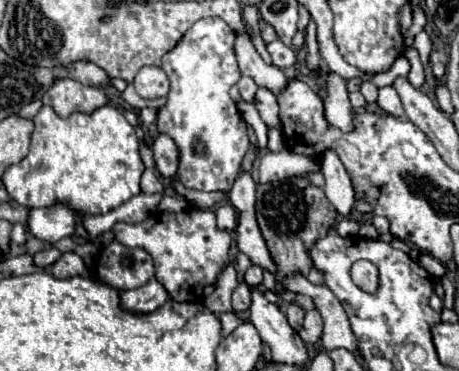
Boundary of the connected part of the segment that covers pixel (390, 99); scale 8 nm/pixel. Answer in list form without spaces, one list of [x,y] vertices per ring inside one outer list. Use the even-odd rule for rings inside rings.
[[[392,85],[378,89],[377,104],[379,104],[385,112],[389,112],[389,114],[393,114],[393,116],[403,116],[401,100],[399,100],[399,96],[397,96],[397,92],[395,92]]]

